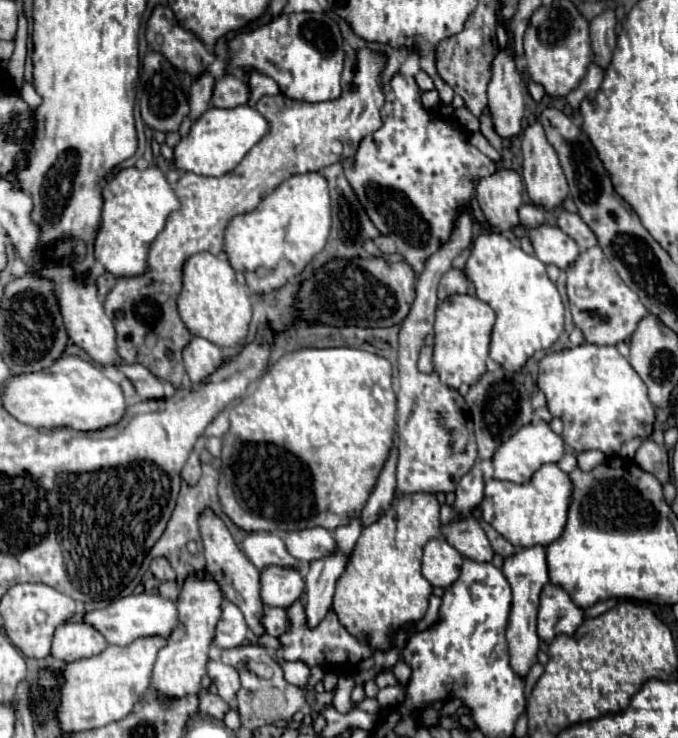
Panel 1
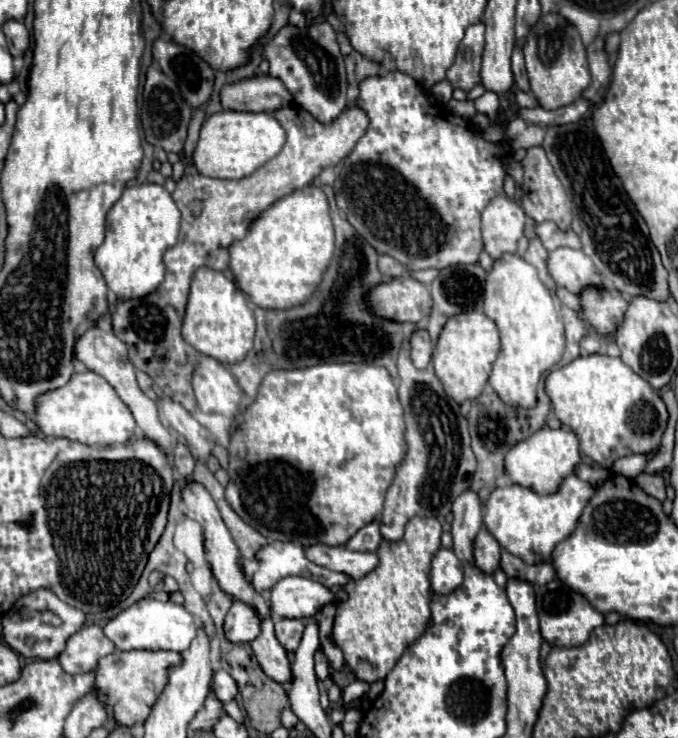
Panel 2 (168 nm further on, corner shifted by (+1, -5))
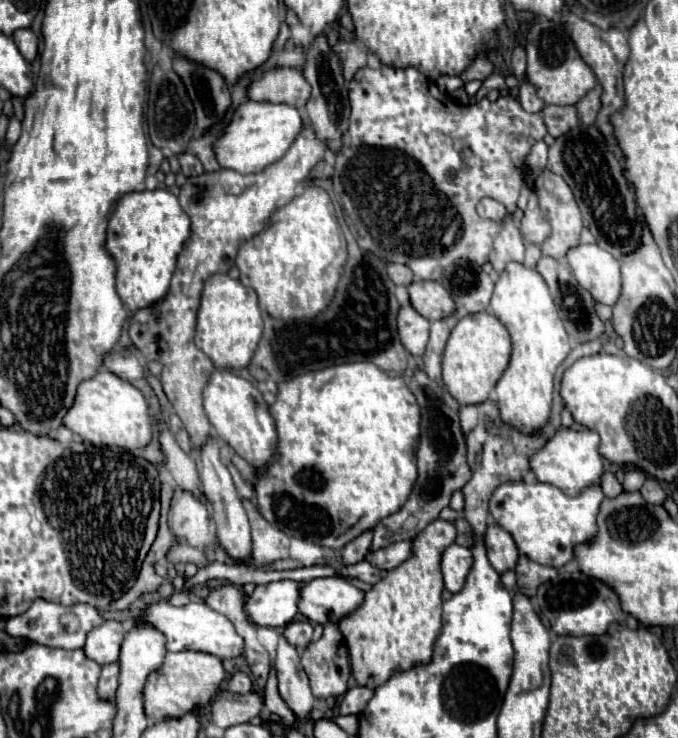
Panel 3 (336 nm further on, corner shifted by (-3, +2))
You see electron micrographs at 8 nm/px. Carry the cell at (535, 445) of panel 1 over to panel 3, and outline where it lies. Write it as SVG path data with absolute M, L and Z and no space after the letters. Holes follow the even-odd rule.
M560 428L536 454L530 456L530 470L536 474L536 478L544 484L552 484L560 488L566 496L576 496L580 490L584 490L590 484L598 484L600 476L604 472L602 458L598 454L598 442L600 436L592 430L572 430L572 428Z

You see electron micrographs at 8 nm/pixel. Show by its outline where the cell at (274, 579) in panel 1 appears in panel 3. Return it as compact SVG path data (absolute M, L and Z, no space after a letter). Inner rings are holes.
M314 578L300 584L298 612L308 620L326 626L328 622L332 622L332 618L334 622L338 622L348 612L352 612L362 598L364 592L354 588L344 578Z

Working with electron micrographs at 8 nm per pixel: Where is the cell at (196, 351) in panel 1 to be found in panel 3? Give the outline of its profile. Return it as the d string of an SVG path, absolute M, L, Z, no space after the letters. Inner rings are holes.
M216 368L204 386L204 410L218 436L252 466L264 466L272 458L276 448L274 420L270 418L268 404L262 394L248 380L236 376L232 370Z

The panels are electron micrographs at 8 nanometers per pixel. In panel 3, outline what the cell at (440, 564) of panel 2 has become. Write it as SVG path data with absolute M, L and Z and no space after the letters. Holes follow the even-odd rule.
M450 544L442 554L442 576L444 576L444 588L452 594L458 592L464 586L464 580L472 566L472 554L468 548L460 544Z

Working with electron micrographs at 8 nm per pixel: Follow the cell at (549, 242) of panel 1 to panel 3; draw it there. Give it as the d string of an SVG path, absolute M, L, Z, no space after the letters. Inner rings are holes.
M578 244L568 250L566 262L576 282L600 304L612 306L620 296L620 262L596 244Z

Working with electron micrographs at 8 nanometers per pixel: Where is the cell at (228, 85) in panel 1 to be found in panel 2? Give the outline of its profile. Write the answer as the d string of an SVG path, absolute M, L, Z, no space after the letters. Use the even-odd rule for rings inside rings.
M258 75L226 85L220 99L222 107L232 111L276 111L288 107L288 89L276 77Z

